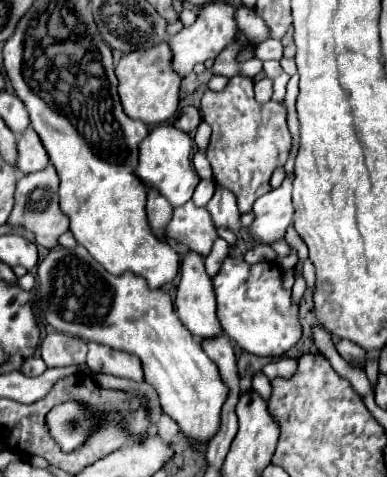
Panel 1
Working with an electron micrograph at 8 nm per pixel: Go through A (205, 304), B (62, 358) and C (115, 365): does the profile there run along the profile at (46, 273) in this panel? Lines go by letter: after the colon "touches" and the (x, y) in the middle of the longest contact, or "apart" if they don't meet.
A: touches (183, 323)
B: touches (73, 335)
C: touches (122, 351)

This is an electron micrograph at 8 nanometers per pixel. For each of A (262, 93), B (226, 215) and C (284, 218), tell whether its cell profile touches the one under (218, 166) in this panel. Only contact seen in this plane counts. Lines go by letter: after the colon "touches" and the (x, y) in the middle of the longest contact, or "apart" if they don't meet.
A: touches (255, 97)
B: touches (233, 194)
C: touches (259, 197)

